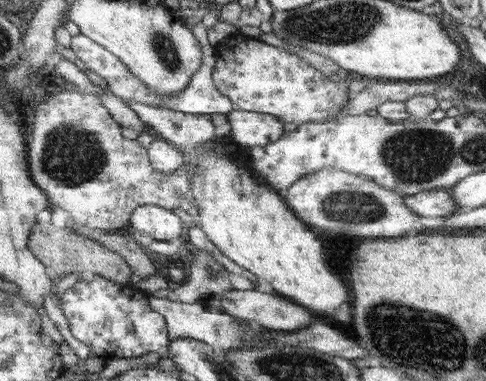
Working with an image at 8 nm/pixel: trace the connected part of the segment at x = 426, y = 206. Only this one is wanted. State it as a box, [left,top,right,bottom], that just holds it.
[405,188,460,217]

